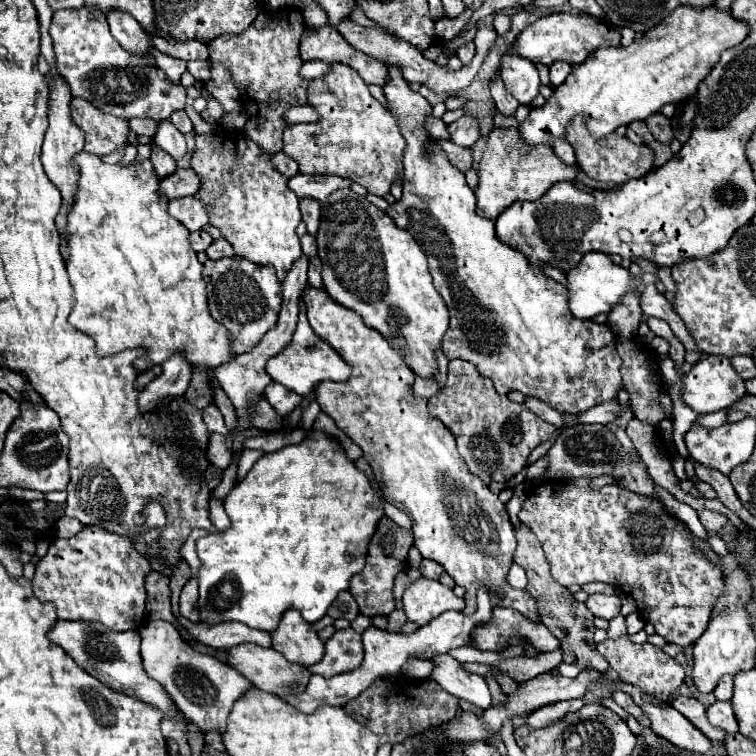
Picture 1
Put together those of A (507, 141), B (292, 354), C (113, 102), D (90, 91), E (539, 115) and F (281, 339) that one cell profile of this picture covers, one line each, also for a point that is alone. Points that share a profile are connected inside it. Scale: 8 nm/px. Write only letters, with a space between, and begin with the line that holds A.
A
B
C D
E
F

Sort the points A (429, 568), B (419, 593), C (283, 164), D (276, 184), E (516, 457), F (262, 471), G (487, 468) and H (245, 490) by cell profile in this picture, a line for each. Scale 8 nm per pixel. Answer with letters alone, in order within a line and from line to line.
A
B
C
D
E G
F H

